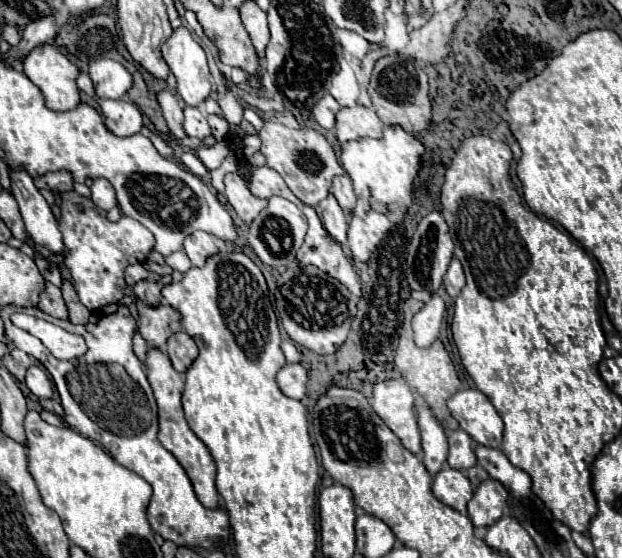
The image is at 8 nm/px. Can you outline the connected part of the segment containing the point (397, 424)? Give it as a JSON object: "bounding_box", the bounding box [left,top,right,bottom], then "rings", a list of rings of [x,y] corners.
{"bounding_box":[371,381,421,455],"rings":[[[381,381],[373,387],[371,407],[373,411],[385,421],[385,425],[399,437],[401,445],[419,455],[421,449],[421,435],[415,419],[415,397],[405,381]]]}

